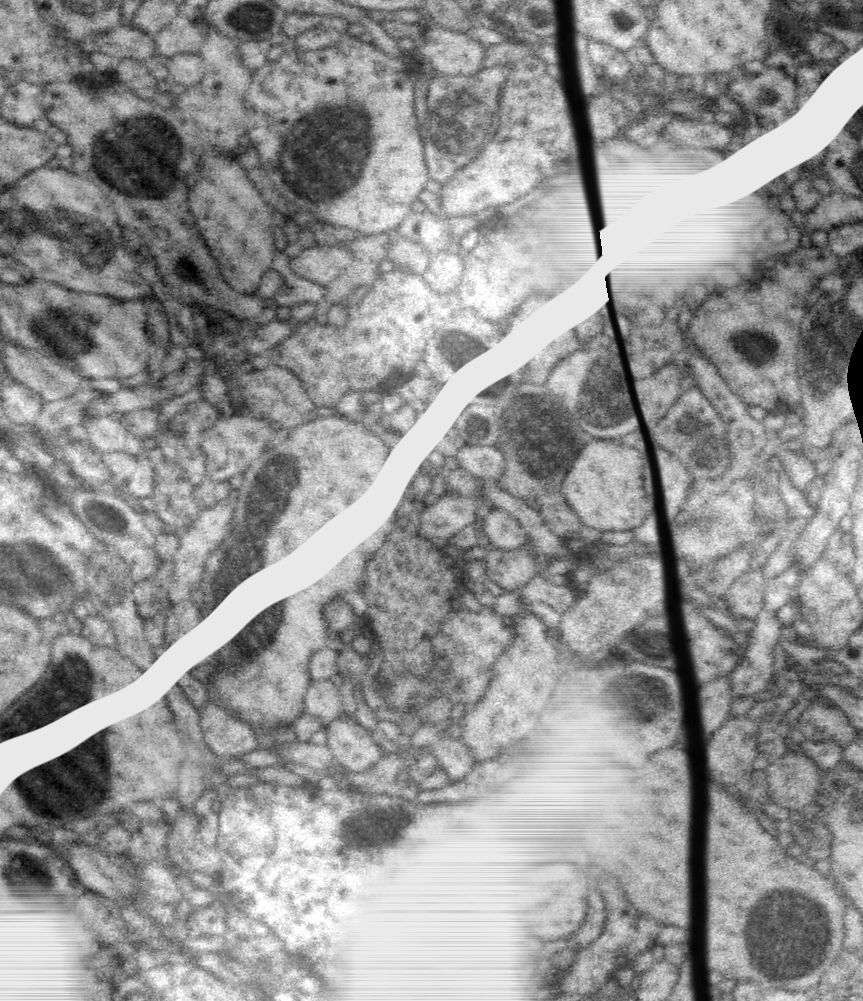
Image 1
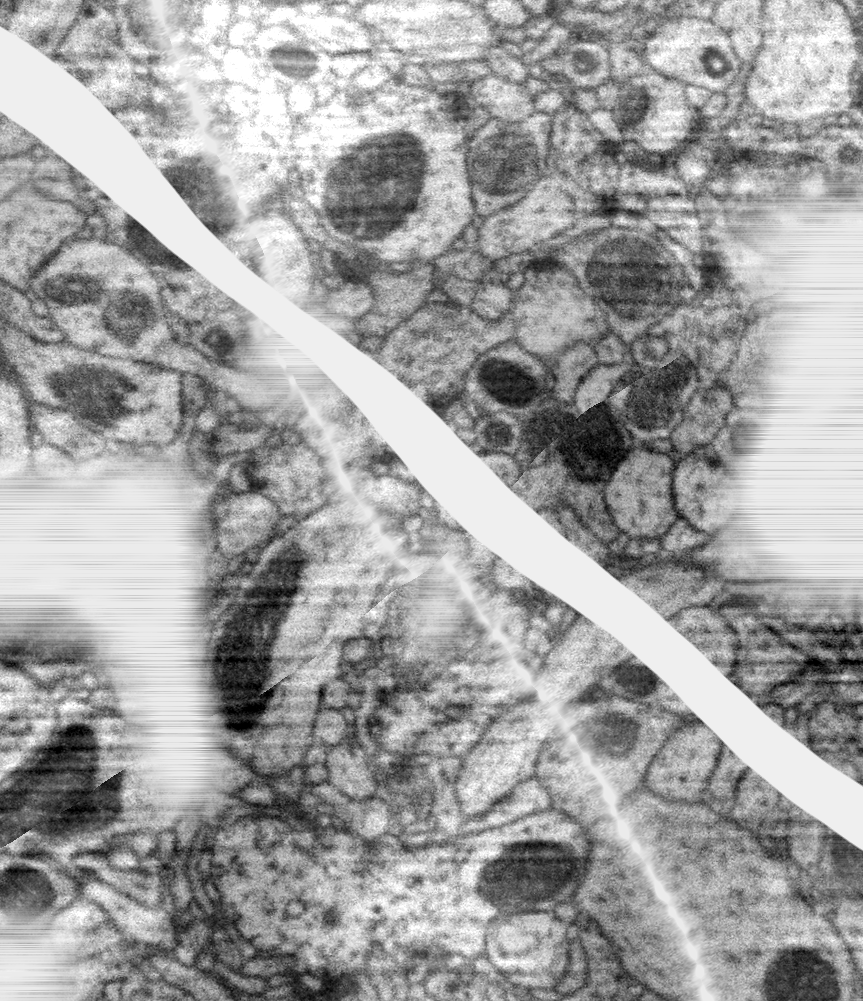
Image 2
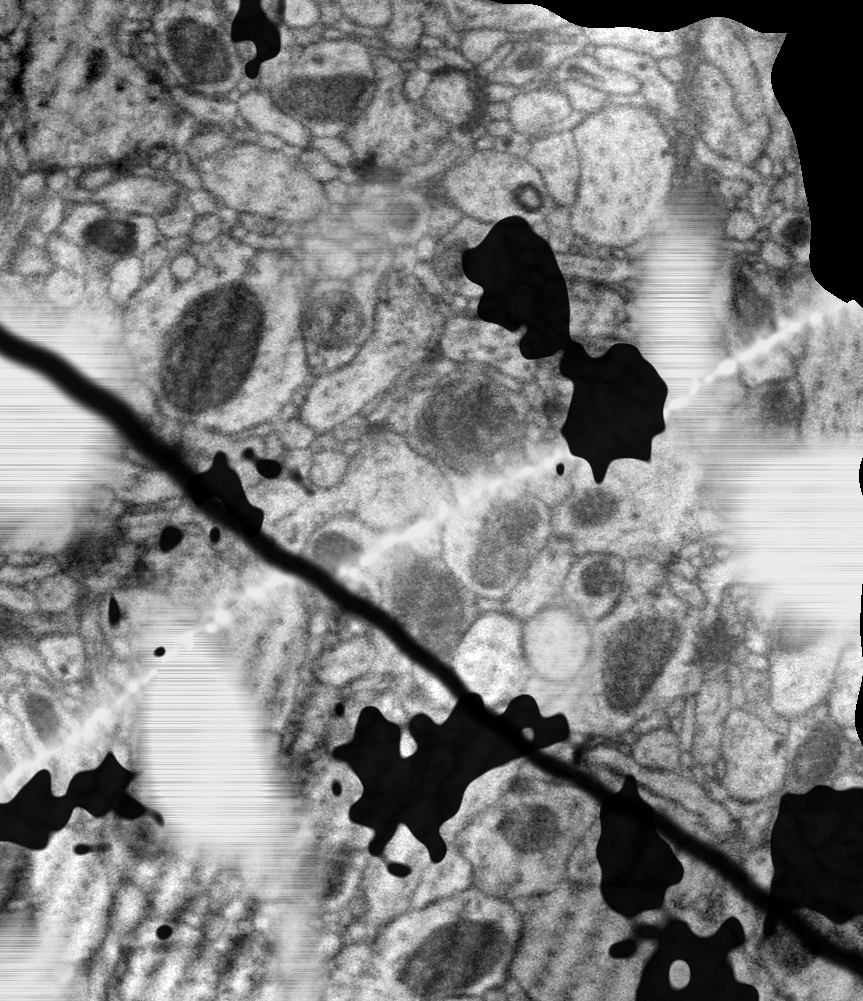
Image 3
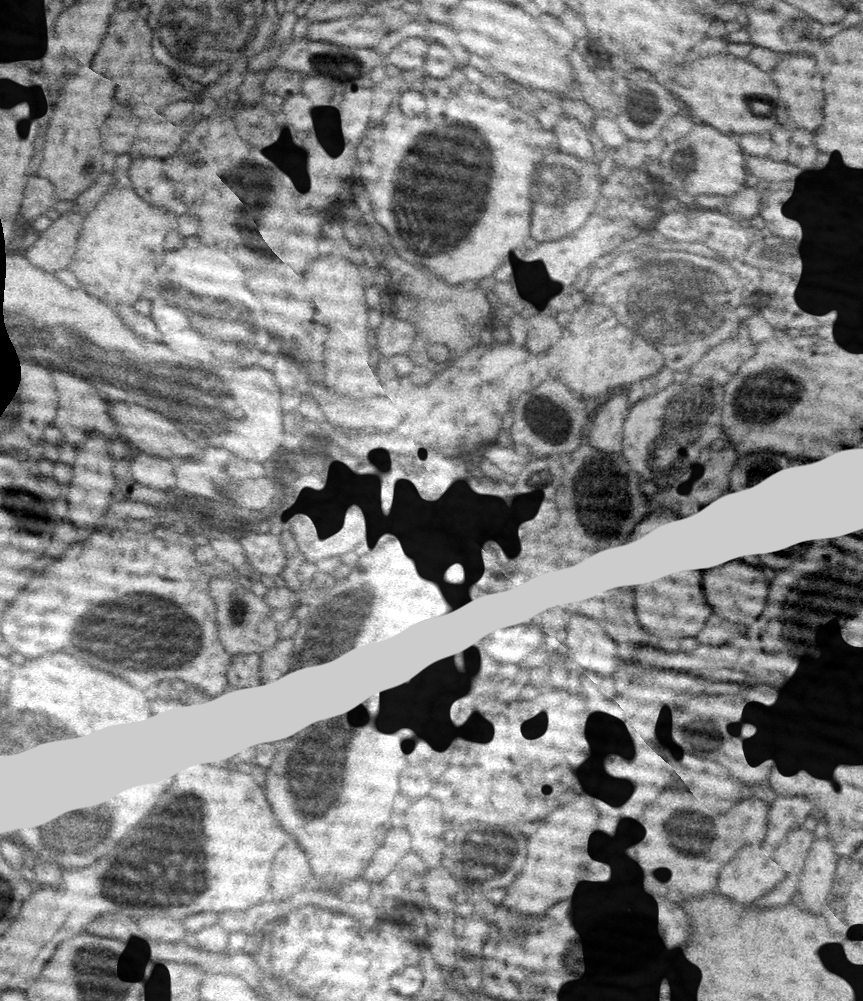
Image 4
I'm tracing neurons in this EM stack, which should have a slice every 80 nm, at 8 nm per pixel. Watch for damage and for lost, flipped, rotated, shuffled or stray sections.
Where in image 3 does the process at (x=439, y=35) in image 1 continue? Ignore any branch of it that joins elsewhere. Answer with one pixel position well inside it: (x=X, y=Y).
(x=340, y=262)

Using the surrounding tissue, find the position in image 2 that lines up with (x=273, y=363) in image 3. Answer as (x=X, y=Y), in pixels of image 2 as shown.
(x=442, y=201)

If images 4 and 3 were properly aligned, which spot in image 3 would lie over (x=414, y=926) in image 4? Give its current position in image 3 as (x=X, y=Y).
(x=258, y=965)

